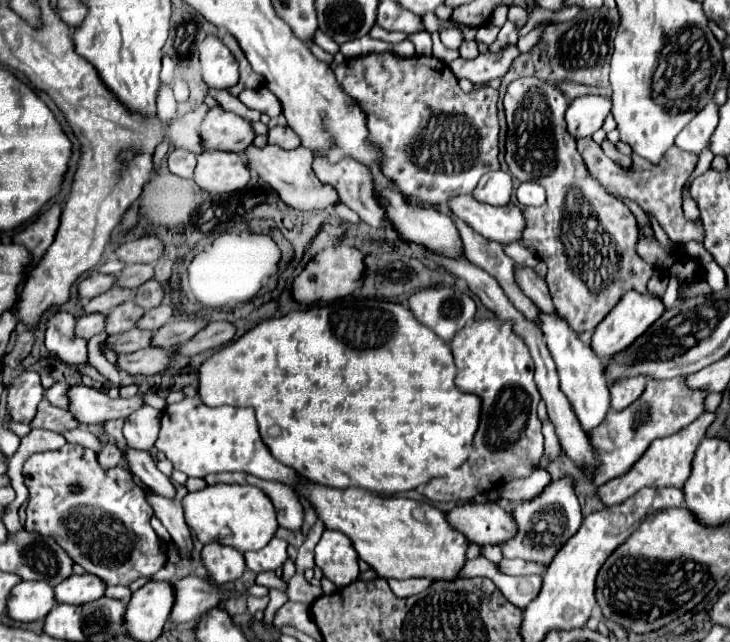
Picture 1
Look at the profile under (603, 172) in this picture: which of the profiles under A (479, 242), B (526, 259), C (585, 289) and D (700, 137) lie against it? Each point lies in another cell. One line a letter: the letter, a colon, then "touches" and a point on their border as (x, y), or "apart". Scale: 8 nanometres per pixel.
A: apart
B: apart
C: touches (589, 173)
D: touches (685, 150)

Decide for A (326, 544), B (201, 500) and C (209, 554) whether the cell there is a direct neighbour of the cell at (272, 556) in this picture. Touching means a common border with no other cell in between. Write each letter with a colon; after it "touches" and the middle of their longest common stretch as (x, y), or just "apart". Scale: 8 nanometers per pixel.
A: apart
B: touches (261, 547)
C: touches (244, 560)

